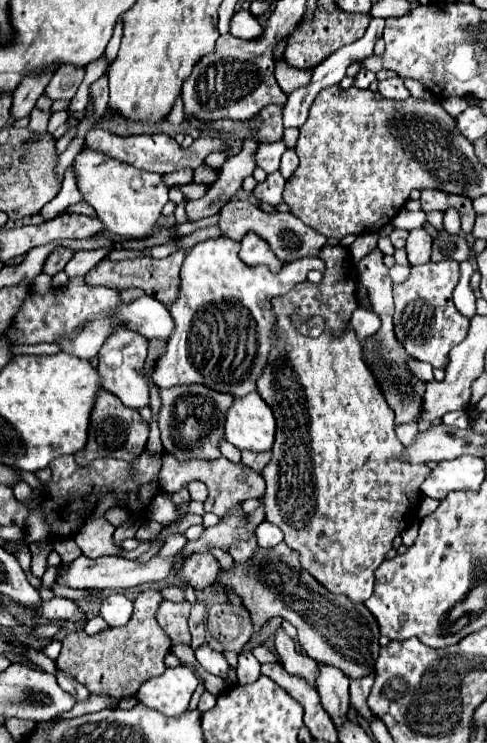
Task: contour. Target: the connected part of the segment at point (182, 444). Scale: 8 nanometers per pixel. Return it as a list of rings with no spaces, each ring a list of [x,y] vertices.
[[[179,385],[169,389],[159,389],[163,407],[159,411],[159,429],[165,451],[175,453],[175,457],[195,457],[195,459],[219,459],[219,441],[223,437],[223,413],[231,405],[231,393],[219,393],[207,389],[205,385]]]

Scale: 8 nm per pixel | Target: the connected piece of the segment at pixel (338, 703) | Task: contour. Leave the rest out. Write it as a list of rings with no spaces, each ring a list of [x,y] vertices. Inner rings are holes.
[[[317,663],[317,691],[335,725],[343,721],[349,711],[349,677],[333,665]]]

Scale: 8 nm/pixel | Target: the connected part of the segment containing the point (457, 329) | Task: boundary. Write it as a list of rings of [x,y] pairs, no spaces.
[[[445,259],[439,263],[429,261],[425,265],[417,265],[411,269],[411,277],[405,283],[393,285],[395,335],[411,357],[427,361],[433,367],[447,365],[451,347],[461,343],[469,329],[469,319],[463,317],[453,303],[453,289],[457,287],[459,277],[459,263]]]

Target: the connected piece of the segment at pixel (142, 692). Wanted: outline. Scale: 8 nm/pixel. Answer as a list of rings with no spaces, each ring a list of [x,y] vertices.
[[[181,663],[177,667],[167,667],[163,675],[145,681],[137,691],[137,697],[143,705],[157,709],[167,717],[177,717],[187,711],[197,685],[199,677],[195,669]]]

